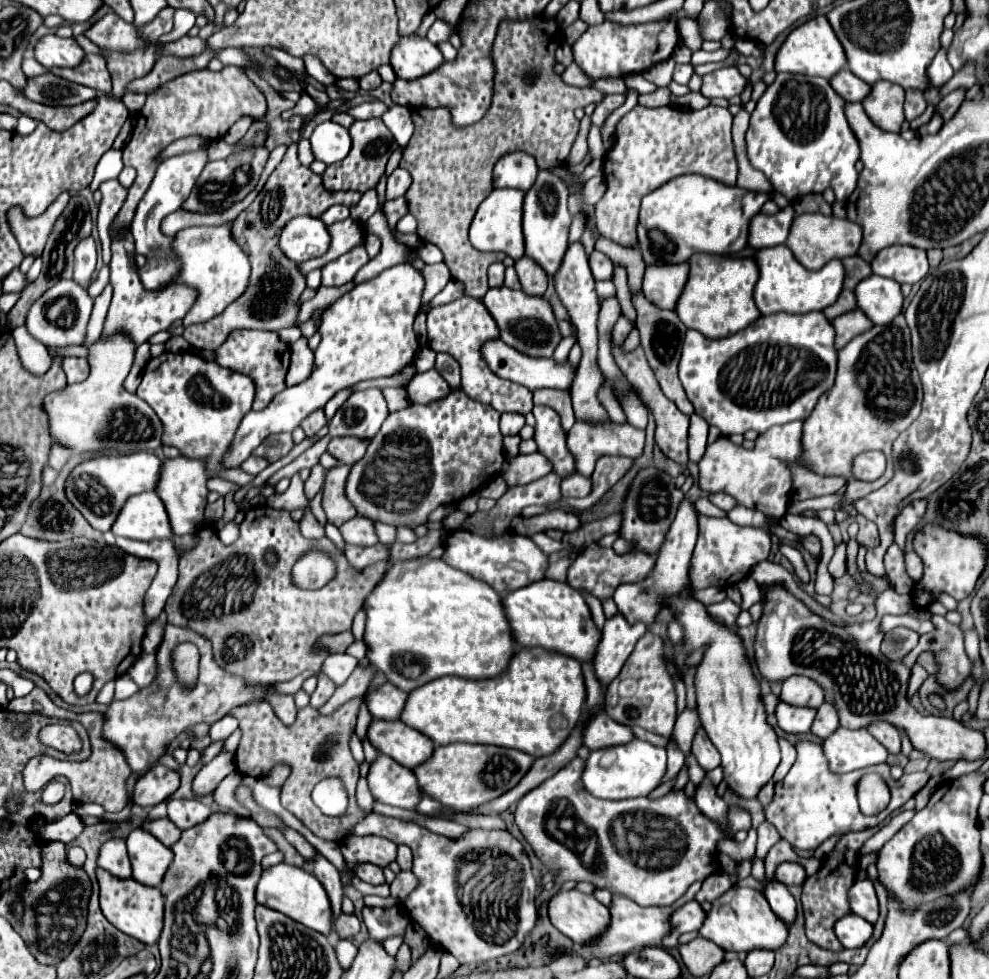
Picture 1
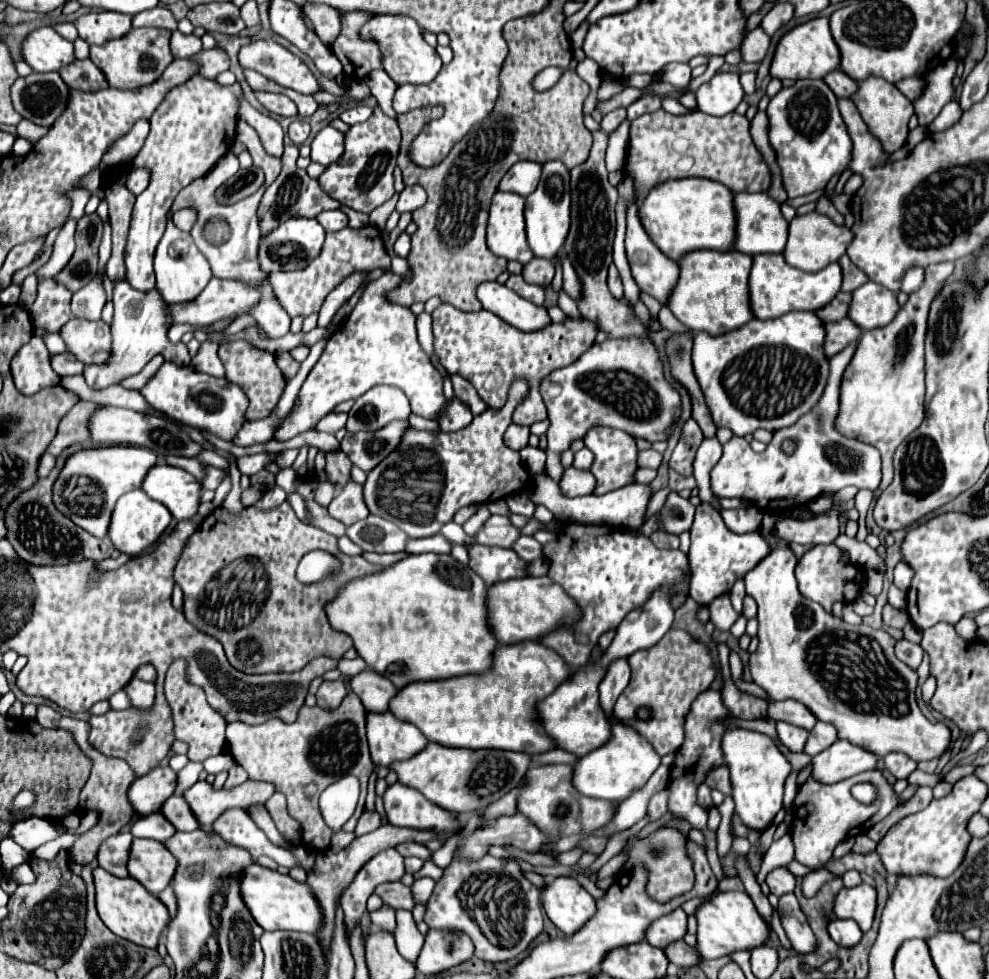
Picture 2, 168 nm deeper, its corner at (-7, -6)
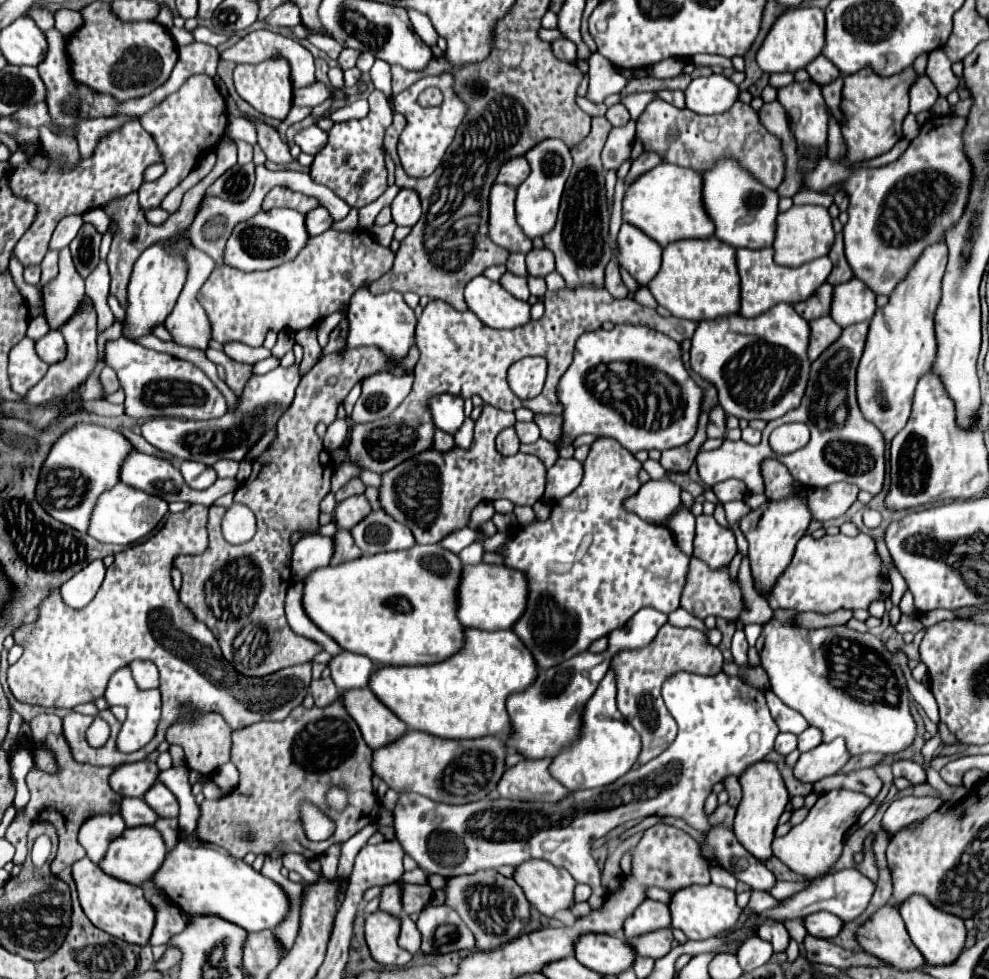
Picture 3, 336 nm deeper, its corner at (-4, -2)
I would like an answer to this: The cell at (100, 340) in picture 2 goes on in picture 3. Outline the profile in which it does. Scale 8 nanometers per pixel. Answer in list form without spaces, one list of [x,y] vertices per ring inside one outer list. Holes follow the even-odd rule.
[[[119,337],[117,341],[107,341],[105,343],[105,353],[103,353],[103,363],[111,367],[125,391],[125,413],[129,417],[183,417],[183,419],[217,419],[227,413],[227,403],[221,391],[211,383],[211,379],[193,363],[181,361],[177,357],[171,357],[167,353],[159,353],[153,349],[145,349],[143,345],[129,341],[125,337]]]

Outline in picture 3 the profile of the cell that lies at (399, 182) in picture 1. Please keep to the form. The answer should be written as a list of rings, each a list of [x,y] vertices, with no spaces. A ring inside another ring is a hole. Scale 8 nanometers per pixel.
[[[401,189],[391,203],[391,211],[393,211],[393,221],[397,225],[413,227],[421,217],[421,199],[417,191]]]

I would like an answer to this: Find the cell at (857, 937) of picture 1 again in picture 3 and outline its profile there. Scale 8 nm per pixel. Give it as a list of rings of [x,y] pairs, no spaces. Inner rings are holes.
[[[811,913],[805,917],[805,927],[807,927],[807,933],[813,937],[831,939],[841,933],[843,921],[831,913]]]

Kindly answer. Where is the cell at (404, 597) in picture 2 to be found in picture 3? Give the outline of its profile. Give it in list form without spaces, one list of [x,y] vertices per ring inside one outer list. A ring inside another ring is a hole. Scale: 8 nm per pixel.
[[[413,545],[407,551],[391,551],[377,555],[363,555],[355,561],[329,565],[313,571],[305,579],[303,607],[309,619],[333,637],[343,649],[367,655],[383,667],[403,665],[433,665],[449,659],[465,647],[465,627],[459,623],[459,579],[461,559],[439,545]]]

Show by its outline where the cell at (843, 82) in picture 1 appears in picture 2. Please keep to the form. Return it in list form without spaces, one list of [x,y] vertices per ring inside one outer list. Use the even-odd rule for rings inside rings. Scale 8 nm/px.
[[[834,69],[828,75],[824,75],[824,83],[834,91],[836,97],[850,97],[858,89],[858,83],[840,69]]]

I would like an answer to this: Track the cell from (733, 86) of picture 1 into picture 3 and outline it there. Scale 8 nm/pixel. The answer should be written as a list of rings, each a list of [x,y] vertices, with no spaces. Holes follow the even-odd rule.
[[[723,73],[697,77],[685,89],[687,107],[699,115],[715,115],[727,111],[739,97],[739,87]]]

